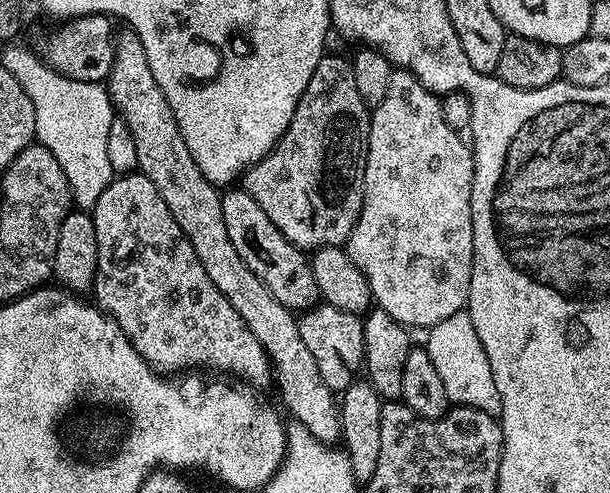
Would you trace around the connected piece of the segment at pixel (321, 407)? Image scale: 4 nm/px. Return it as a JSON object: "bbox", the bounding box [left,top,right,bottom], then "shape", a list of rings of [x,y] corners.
{"bbox":[108,30,342,445],"shape":[[[129,30],[117,33],[108,91],[117,115],[132,134],[138,159],[137,171],[146,176],[156,190],[160,190],[160,198],[164,198],[164,206],[172,210],[176,226],[180,226],[188,242],[192,242],[192,250],[196,250],[196,258],[200,258],[204,274],[212,278],[216,290],[228,298],[236,314],[240,314],[248,330],[252,330],[256,342],[264,346],[270,359],[273,383],[278,383],[278,392],[282,395],[281,407],[286,407],[294,415],[293,419],[303,424],[322,444],[337,445],[342,435],[339,405],[335,393],[324,386],[324,378],[320,378],[320,369],[312,359],[308,346],[304,346],[304,338],[300,338],[295,313],[276,302],[264,282],[260,282],[260,278],[256,278],[256,274],[244,266],[244,258],[236,254],[236,246],[232,246],[232,238],[228,238],[228,229],[224,226],[219,189],[208,182],[204,174],[200,174],[200,166],[196,166],[192,150],[188,150],[188,142],[184,142],[184,134],[180,134],[176,114],[172,114],[172,106],[168,106],[164,90],[160,90],[156,78],[152,78],[144,46],[140,38]]]}

